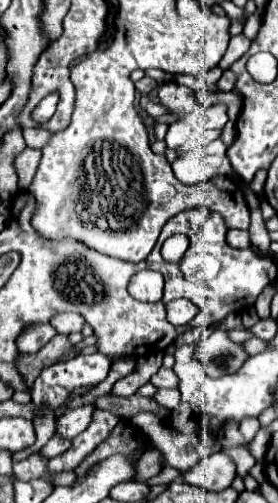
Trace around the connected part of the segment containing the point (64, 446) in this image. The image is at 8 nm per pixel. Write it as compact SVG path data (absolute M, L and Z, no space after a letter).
M53 435L53 437L49 439L49 443L41 449L41 453L47 455L49 459L53 459L53 457L57 457L59 453L65 453L69 447L71 447L71 439L63 439L63 437L59 437L59 435Z

